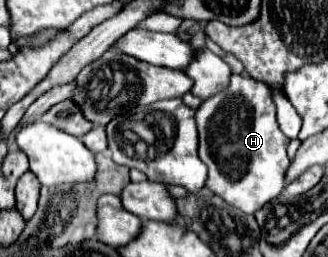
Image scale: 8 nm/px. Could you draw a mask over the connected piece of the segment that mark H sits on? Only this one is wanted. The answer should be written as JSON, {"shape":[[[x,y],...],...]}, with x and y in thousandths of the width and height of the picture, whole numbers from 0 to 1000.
{"shape":[[[704,296],[704,335],[680,366],[655,366],[601,420],[601,498],[607,498],[607,615],[637,654],[631,732],[674,763],[692,794],[741,817],[747,833],[777,833],[814,786],[857,755],[869,716],[869,669],[881,654],[875,560],[881,537],[857,514],[845,482],[845,428],[814,327],[771,311],[759,296]]]}

